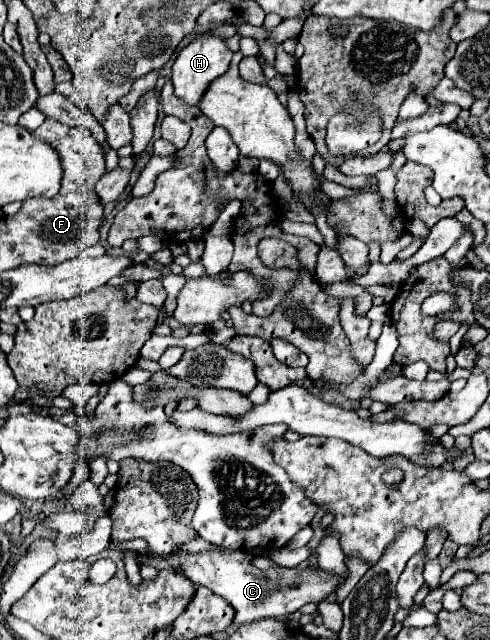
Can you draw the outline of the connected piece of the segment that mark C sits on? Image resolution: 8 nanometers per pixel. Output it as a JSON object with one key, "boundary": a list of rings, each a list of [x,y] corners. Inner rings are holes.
{"boundary":[[[202,551],[202,553],[186,553],[182,559],[182,567],[186,575],[196,583],[204,585],[222,599],[228,601],[234,609],[234,623],[250,623],[266,617],[284,619],[290,613],[298,611],[306,603],[320,603],[328,595],[336,593],[338,585],[344,581],[342,575],[320,567],[306,567],[298,571],[296,567],[270,567],[268,571],[256,569],[250,563],[248,551],[220,553],[220,551]]]}

